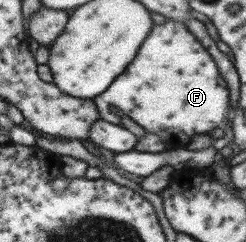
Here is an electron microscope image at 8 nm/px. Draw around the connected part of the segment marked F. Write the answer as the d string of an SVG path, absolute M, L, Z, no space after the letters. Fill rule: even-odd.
M165 18L163 24L153 24L149 36L145 38L141 50L137 50L135 62L131 62L117 80L114 80L109 88L95 99L99 118L121 125L121 120L129 116L147 132L158 134L167 149L185 148L197 134L206 134L215 128L219 128L227 120L229 110L230 93L227 82L219 72L219 67L209 51L201 44L201 41L187 28L187 25Z

